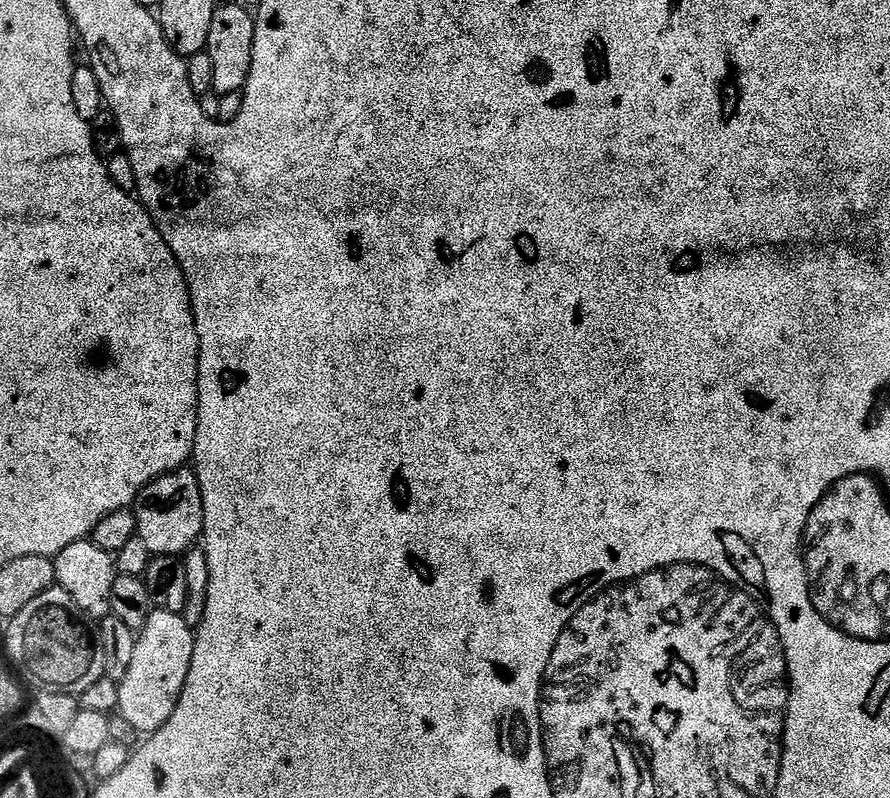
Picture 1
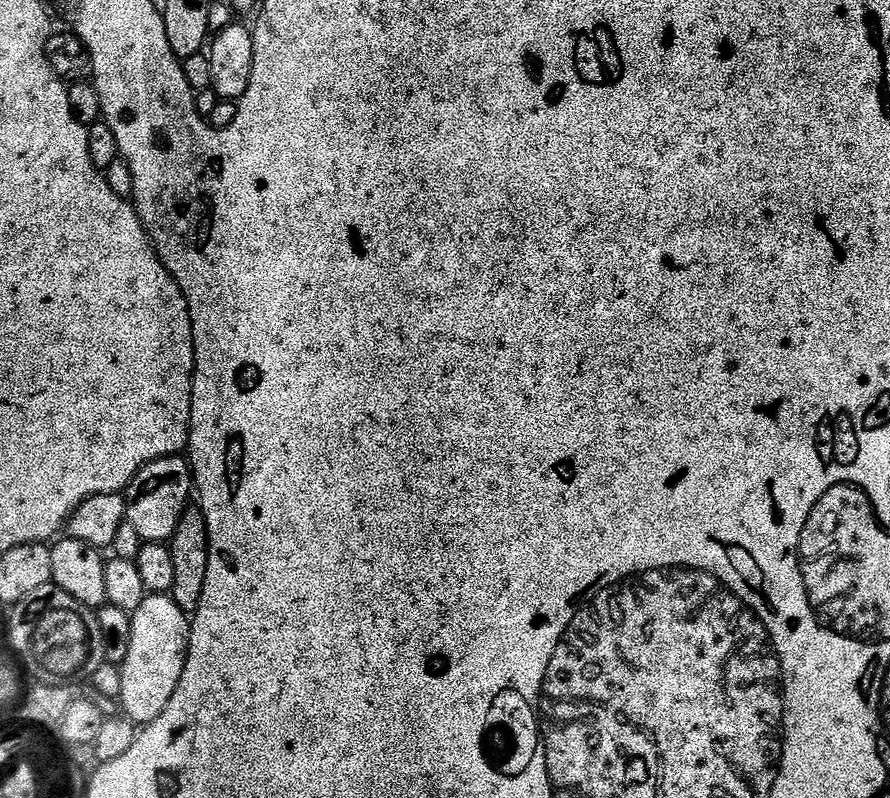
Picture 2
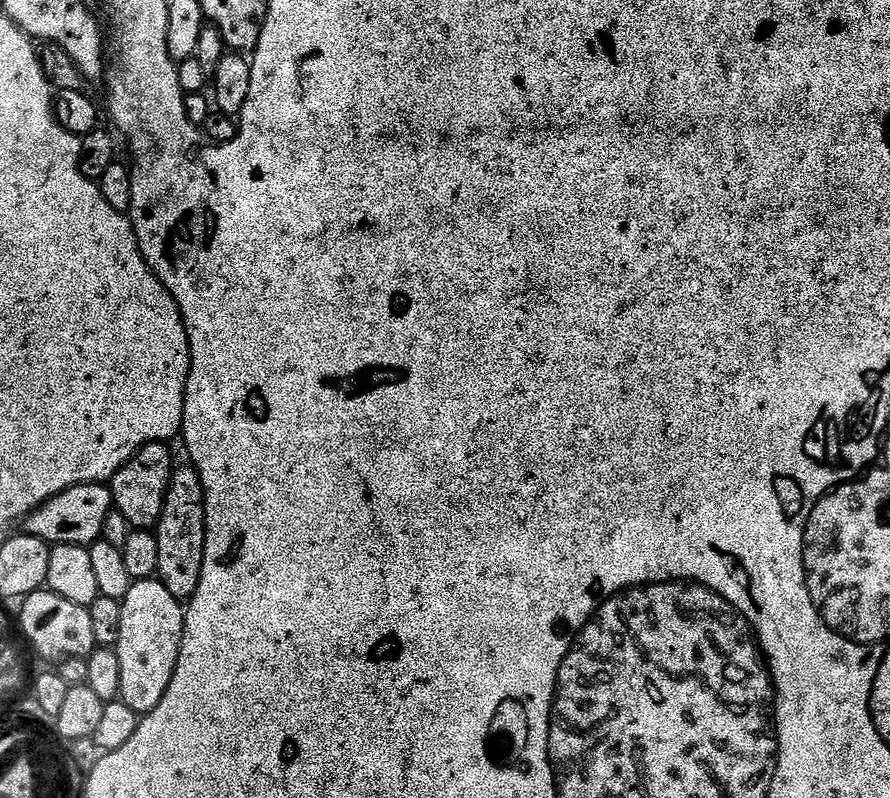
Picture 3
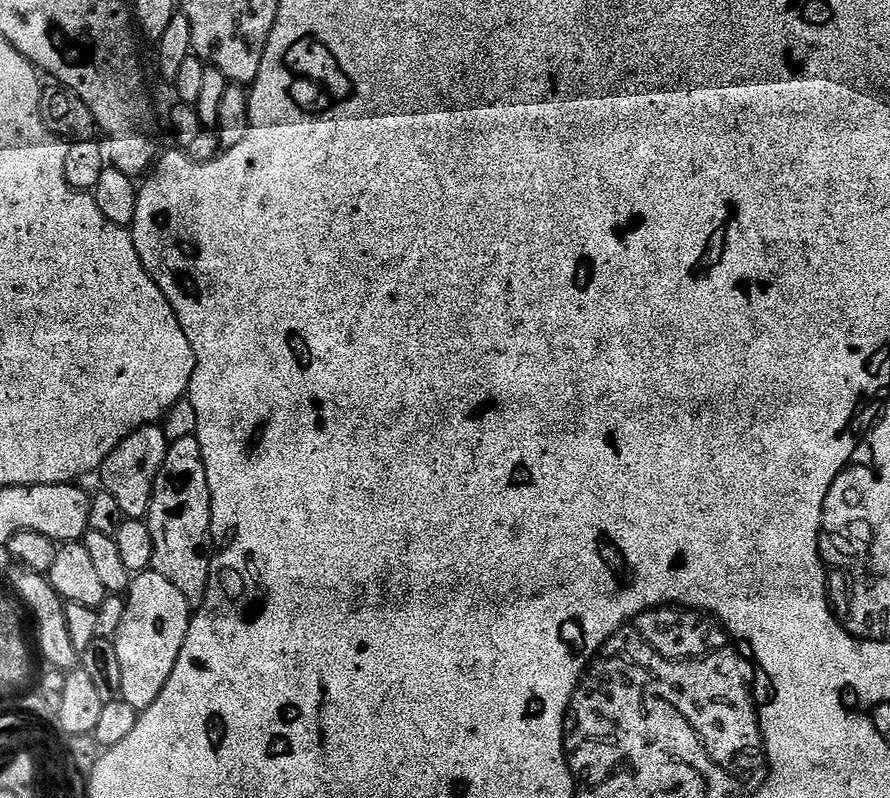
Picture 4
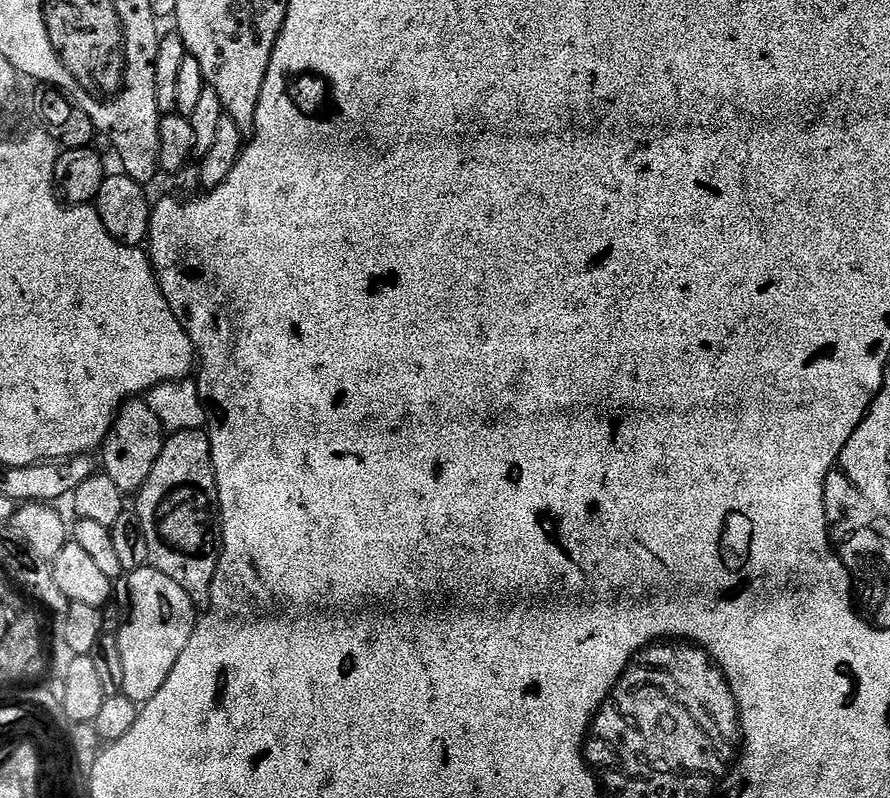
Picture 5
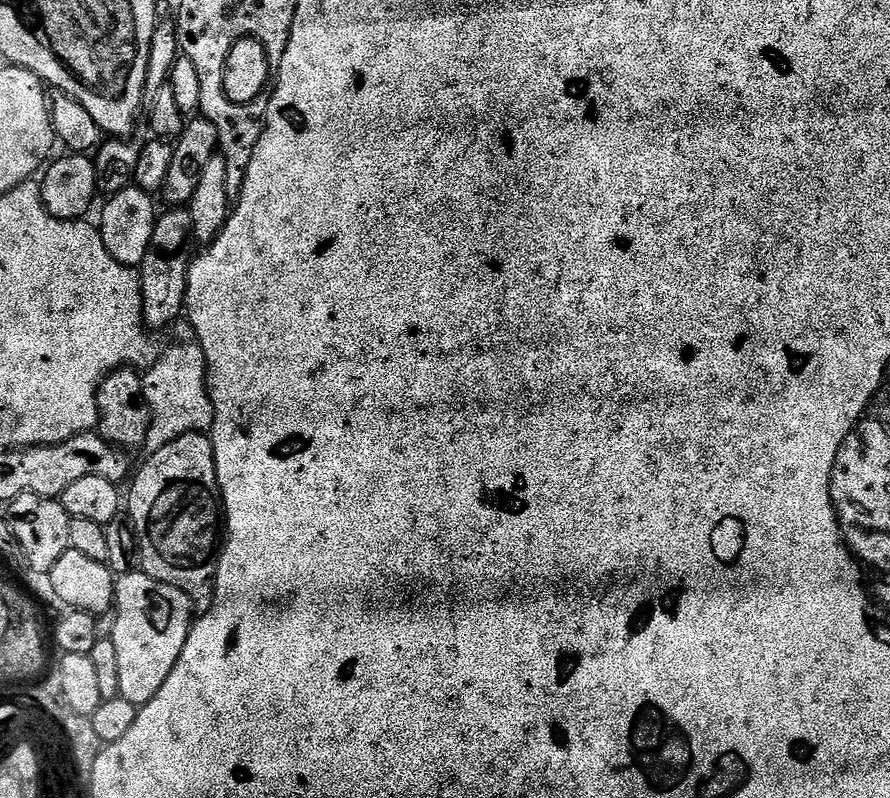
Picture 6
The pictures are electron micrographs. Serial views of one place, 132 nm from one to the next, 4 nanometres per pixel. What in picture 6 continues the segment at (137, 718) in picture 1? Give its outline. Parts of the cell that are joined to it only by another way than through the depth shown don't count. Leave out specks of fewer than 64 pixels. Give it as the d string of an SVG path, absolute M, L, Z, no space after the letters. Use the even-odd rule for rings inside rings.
M139 570L125 572L116 582L114 613L116 625L110 632L114 650L118 650L118 686L126 702L143 706L162 690L162 682L170 678L170 670L186 646L188 631L194 623L190 598L166 582L158 582Z

